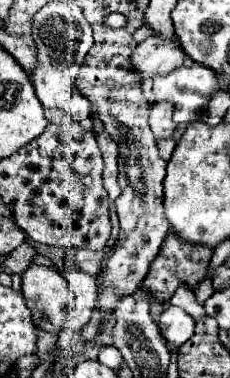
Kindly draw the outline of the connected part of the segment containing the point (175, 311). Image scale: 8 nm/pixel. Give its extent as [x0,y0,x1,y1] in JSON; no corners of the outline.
[157,304,195,348]

